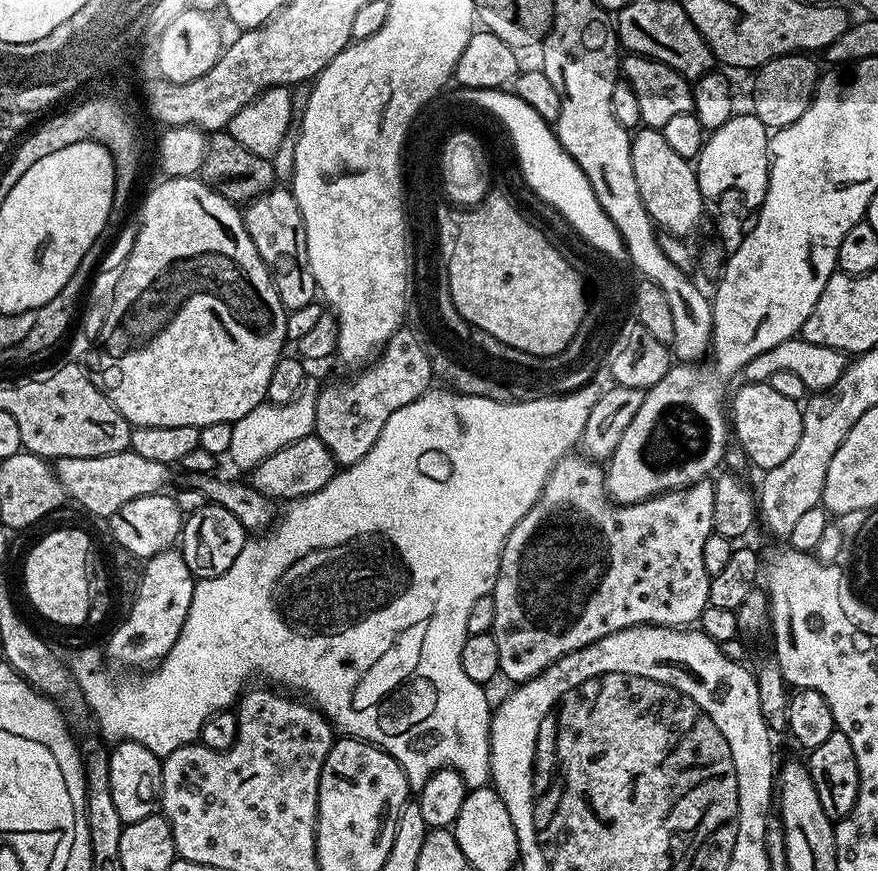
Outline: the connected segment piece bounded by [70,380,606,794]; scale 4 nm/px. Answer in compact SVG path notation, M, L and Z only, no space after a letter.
M592 380L589 384L582 385L577 392L568 392L565 396L540 396L537 400L516 398L511 403L464 396L451 390L436 391L423 392L417 400L410 402L410 406L402 406L402 410L394 410L386 426L382 426L382 434L378 442L374 442L366 458L337 471L335 478L326 482L322 490L303 496L301 500L291 501L285 507L288 509L285 510L284 517L282 512L279 519L263 534L256 534L245 539L242 554L234 558L234 566L230 566L226 574L218 574L218 578L209 580L197 579L194 598L186 614L186 622L174 646L147 674L112 676L113 669L104 668L105 657L101 649L99 652L96 648L84 648L73 660L70 660L74 678L88 703L91 719L93 721L96 719L101 732L99 735L105 741L133 740L146 746L146 750L150 750L158 757L169 756L171 752L182 746L197 743L204 723L215 712L231 709L237 703L241 693L245 691L244 683L255 672L260 672L261 678L264 679L261 681L272 686L279 686L289 693L299 694L311 701L320 709L320 713L327 718L337 733L348 738L367 740L368 743L389 752L398 762L398 766L402 766L408 779L409 789L413 793L419 794L422 786L426 786L426 778L430 778L430 774L443 768L453 768L458 774L462 774L464 785L469 790L489 787L492 779L490 734L492 733L493 709L490 704L488 708L488 696L484 693L487 691L473 682L466 675L466 670L462 670L462 646L468 637L466 617L474 607L474 602L478 602L478 598L489 595L492 587L496 585L500 555L510 530L514 530L514 526L522 522L530 506L538 502L544 483L558 461L563 456L569 455L579 445L580 435L586 426L586 418L590 418L590 410L594 410L598 398L606 391L606 388L605 385Z

